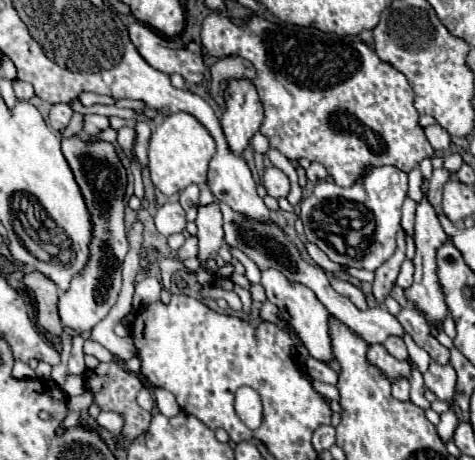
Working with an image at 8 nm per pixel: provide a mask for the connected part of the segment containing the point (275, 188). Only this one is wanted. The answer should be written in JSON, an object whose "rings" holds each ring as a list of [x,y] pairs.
{"rings":[[[275,166],[265,168],[263,186],[267,188],[267,194],[273,196],[273,198],[283,198],[283,196],[289,194],[289,180],[287,180],[287,176]]]}

